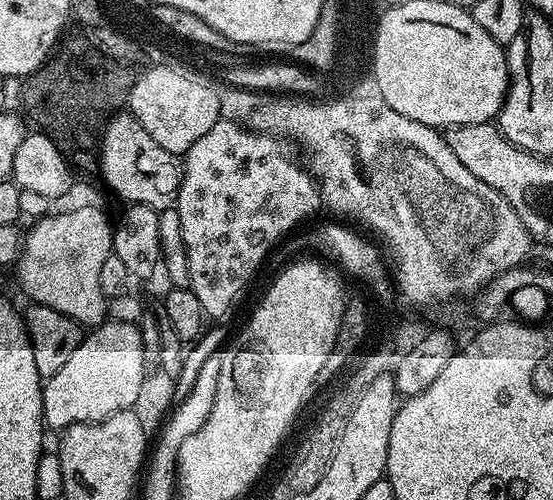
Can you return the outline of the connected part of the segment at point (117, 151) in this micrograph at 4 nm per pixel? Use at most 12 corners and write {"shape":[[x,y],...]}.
{"shape":[[128,111],[107,120],[100,175],[127,204],[173,206],[181,158]]}

